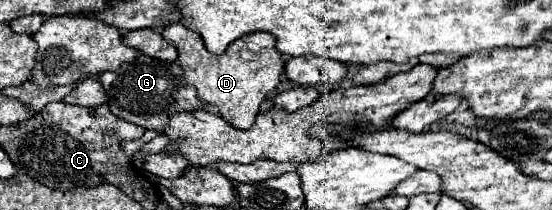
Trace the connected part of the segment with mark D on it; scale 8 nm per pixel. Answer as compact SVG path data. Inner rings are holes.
M178 22L166 26L160 34L164 36L164 40L172 42L174 48L178 48L178 62L184 72L184 84L194 86L198 90L198 98L204 104L216 106L220 116L238 130L246 130L254 124L262 100L280 84L280 74L284 72L284 60L274 48L276 40L272 34L246 34L232 42L220 56L210 54L204 48L200 36Z

